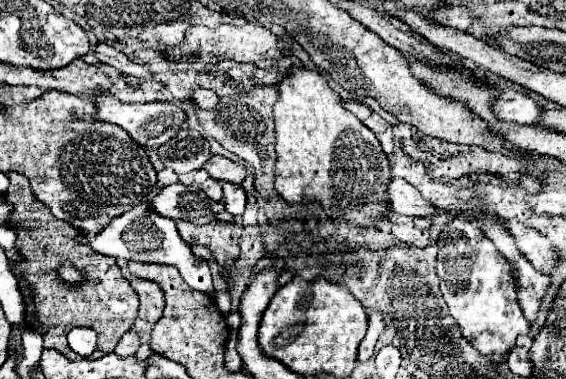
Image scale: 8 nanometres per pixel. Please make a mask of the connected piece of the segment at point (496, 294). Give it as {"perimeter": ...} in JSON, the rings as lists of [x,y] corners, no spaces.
{"perimeter":[[[456,217],[438,237],[438,275],[440,291],[450,315],[458,321],[462,335],[484,355],[498,363],[514,347],[518,335],[528,333],[528,321],[518,305],[512,267],[502,253],[486,239],[474,221]]]}

